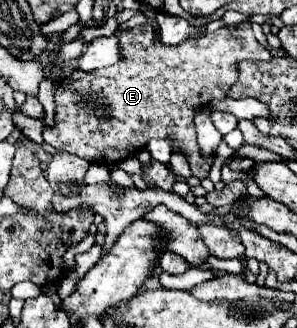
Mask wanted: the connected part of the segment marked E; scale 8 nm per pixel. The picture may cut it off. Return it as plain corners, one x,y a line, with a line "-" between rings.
239,23
235,27
241,33
241,41
231,35
227,27
221,27
217,31
207,31
201,37
185,39
179,45
165,45
157,43
153,37
153,28
150,24
141,24
125,29
119,33
119,45
121,45
121,61
113,67
95,69
89,73
73,71
69,77
61,79
55,91
55,127
45,129
43,137
49,145
53,145
59,151
73,153
85,161
91,163
117,163
123,161
135,153
141,151
141,147
151,137
167,137
171,133
177,133
177,147
183,149
183,153
189,157
191,171
195,177
205,179
209,175
209,169
214,162
214,157
209,161
203,159
197,143
197,134
193,123
195,113
205,107
213,99
225,99
231,85
237,81
237,63
245,59
255,61
269,61
273,55
253,37
251,23

